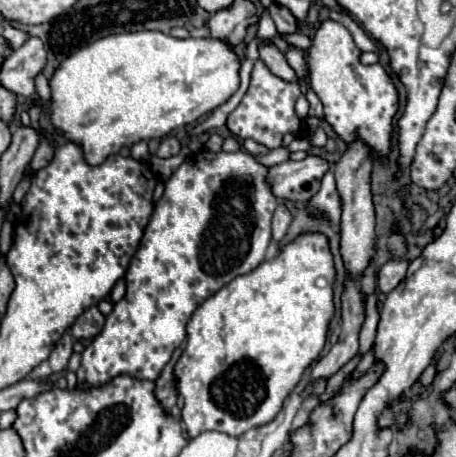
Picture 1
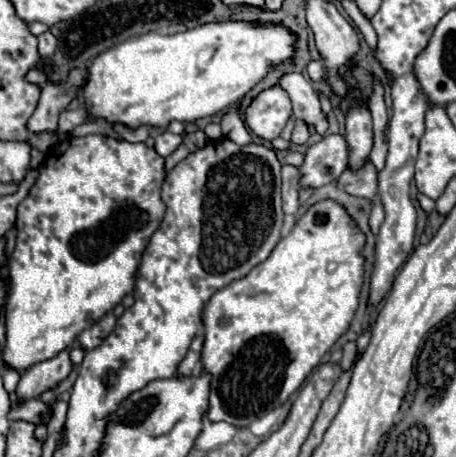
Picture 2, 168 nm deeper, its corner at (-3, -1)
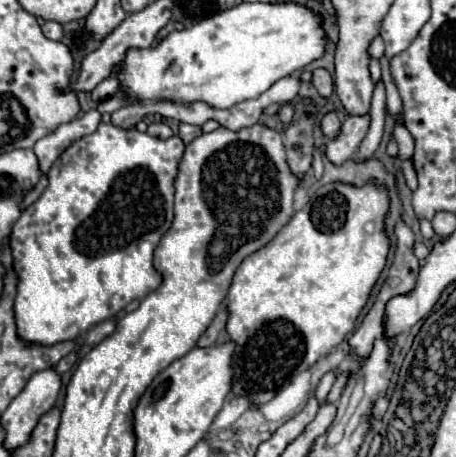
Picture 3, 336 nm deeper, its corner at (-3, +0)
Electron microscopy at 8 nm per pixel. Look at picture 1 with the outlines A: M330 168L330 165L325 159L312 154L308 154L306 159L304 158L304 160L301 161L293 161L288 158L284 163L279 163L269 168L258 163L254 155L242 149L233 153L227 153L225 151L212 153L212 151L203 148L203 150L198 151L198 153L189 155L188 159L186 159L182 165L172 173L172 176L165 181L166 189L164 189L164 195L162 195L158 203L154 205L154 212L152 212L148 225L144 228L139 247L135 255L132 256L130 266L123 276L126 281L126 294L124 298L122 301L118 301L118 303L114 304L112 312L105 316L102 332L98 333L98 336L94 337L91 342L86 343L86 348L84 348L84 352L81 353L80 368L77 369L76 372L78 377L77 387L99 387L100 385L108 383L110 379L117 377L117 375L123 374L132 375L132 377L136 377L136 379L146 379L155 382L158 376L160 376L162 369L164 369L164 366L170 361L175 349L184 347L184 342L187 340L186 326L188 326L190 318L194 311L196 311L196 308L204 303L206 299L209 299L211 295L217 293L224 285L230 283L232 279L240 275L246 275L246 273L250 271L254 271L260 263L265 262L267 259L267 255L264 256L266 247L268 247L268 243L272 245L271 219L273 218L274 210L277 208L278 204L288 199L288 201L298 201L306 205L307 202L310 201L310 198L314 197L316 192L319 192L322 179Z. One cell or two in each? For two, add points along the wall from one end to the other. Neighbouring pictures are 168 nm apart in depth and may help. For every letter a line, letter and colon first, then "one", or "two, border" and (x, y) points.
A: two, border (268, 168), (265, 174), (265, 182), (280, 202)

